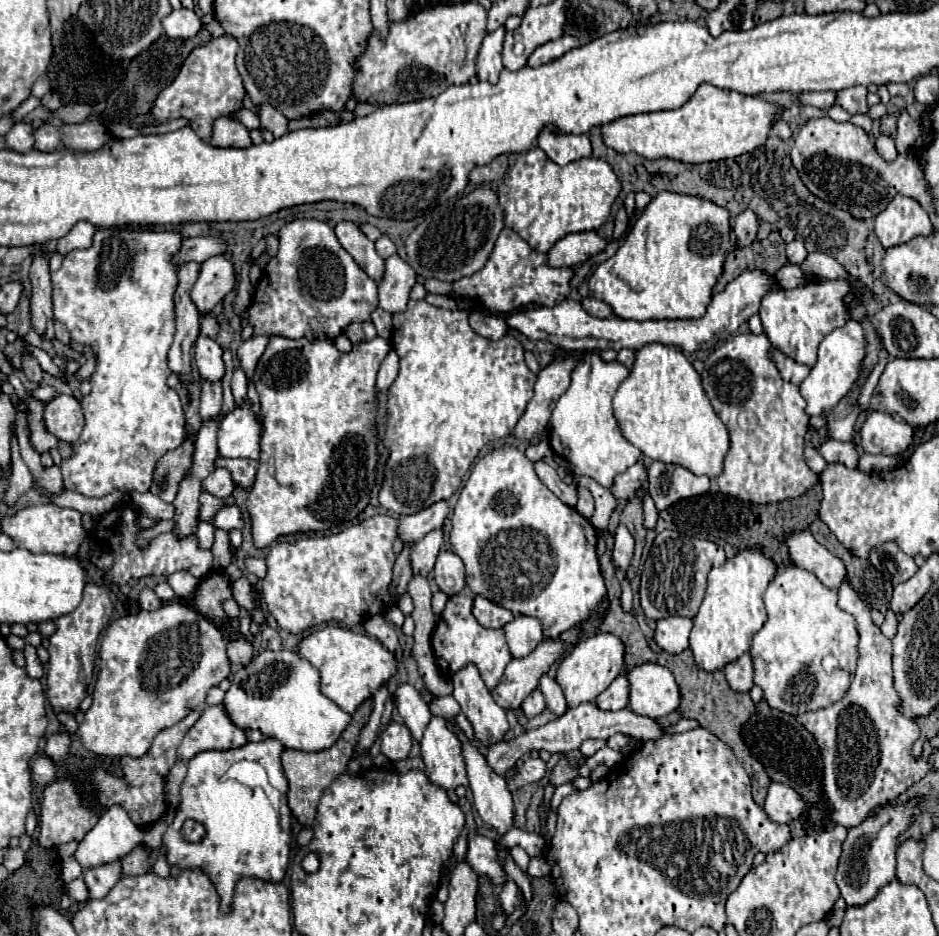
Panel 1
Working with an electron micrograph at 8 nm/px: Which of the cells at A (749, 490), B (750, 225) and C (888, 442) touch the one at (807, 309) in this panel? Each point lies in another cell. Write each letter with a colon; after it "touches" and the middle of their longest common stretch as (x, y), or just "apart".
A: touches (768, 339)
B: apart
C: apart

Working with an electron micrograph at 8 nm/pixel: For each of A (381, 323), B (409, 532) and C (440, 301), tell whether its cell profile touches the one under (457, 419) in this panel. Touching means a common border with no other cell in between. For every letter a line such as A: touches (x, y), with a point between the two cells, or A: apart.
A: touches (392, 327)
B: touches (424, 508)
C: touches (439, 307)

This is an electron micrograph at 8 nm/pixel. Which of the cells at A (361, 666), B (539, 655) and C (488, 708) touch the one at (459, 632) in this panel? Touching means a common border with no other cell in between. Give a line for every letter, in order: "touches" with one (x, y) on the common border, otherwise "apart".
A: apart
B: touches (501, 675)
C: touches (477, 669)

